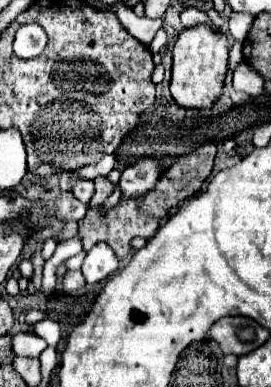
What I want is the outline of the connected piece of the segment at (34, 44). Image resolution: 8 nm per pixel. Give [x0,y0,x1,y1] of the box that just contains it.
[16,23,46,59]

